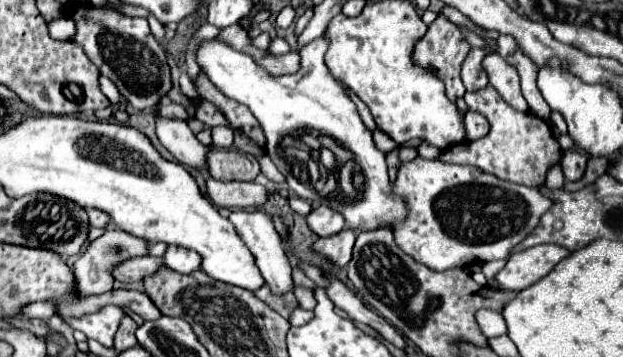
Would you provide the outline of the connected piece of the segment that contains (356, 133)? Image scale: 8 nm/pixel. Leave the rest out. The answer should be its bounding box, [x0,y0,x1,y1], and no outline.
[195,37,407,233]

